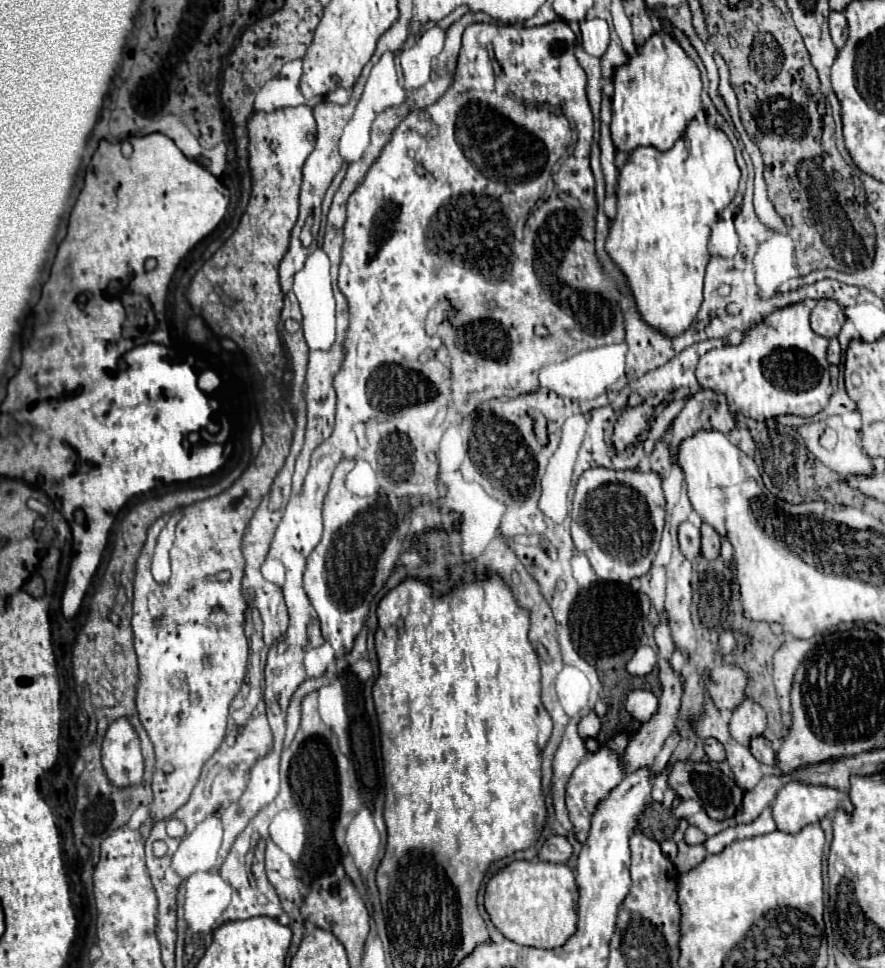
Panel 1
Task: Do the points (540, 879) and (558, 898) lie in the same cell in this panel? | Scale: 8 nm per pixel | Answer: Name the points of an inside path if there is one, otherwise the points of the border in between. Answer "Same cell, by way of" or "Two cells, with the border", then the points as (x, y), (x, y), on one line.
Same cell, by way of (561, 895)

